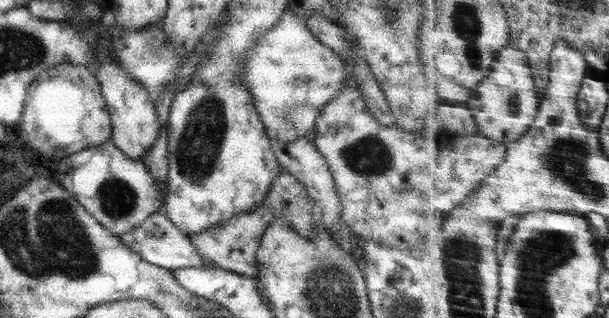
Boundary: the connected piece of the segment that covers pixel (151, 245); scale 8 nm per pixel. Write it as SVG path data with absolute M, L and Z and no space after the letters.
M164 209L148 216L134 230L125 232L118 237L128 248L139 254L146 262L171 271L179 268L210 266L210 262L203 262L202 258L198 256L198 252L192 246L189 236L180 232L176 225L168 219Z

